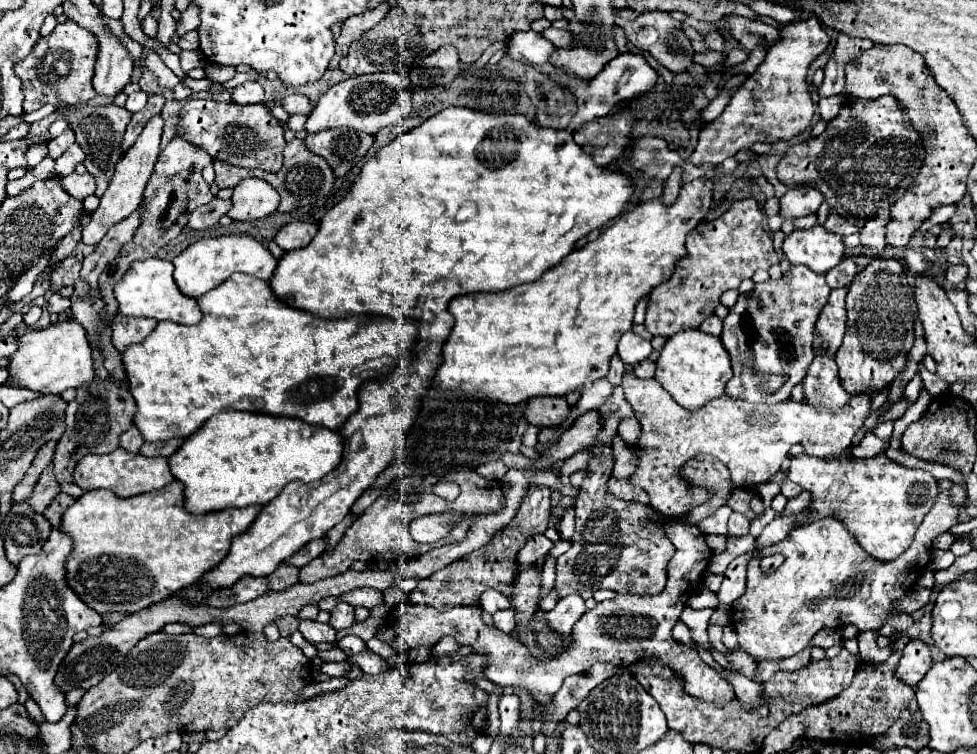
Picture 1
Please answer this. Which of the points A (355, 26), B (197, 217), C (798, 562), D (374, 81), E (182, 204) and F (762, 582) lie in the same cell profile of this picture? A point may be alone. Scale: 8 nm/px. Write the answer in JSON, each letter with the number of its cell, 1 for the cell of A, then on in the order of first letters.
{"A":1,"B":2,"C":3,"D":4,"E":5,"F":3}

